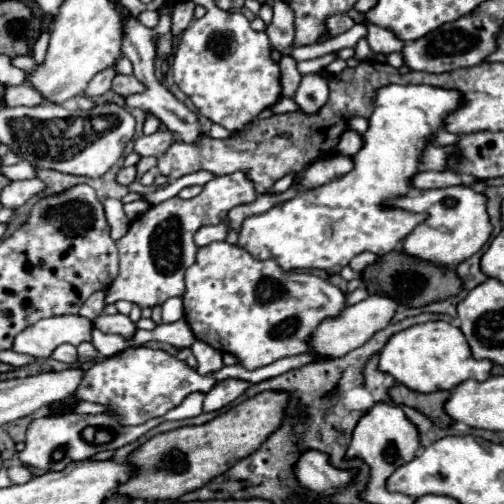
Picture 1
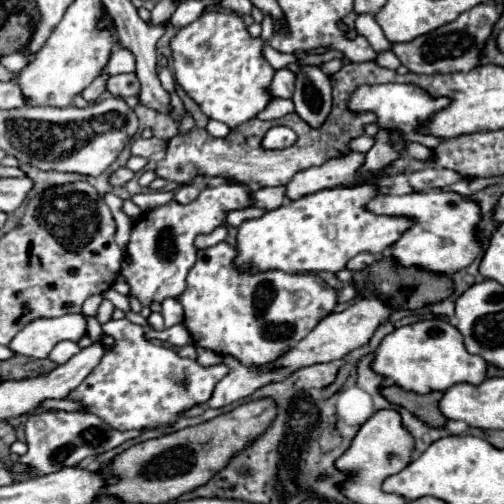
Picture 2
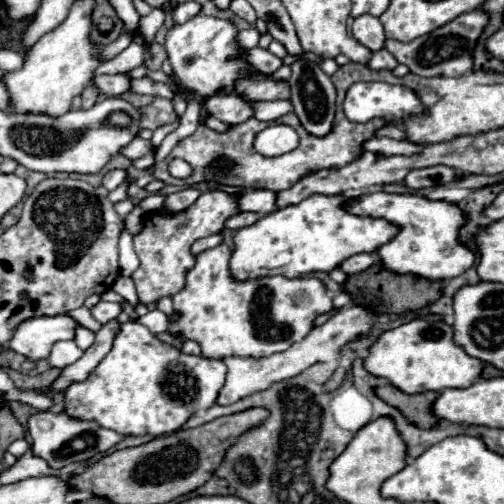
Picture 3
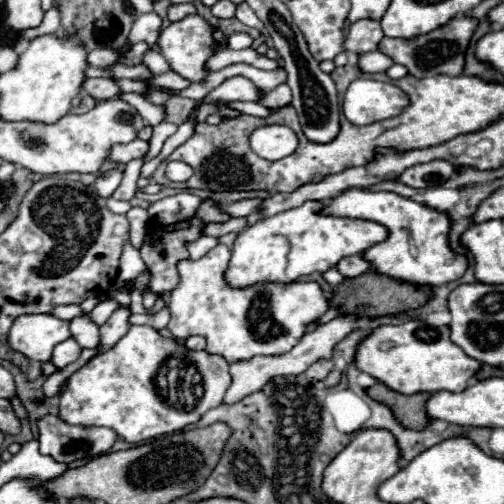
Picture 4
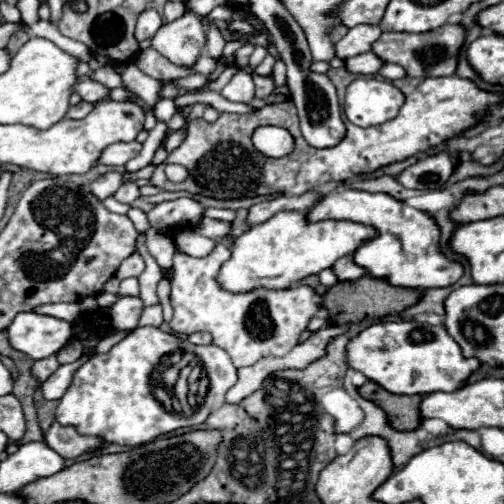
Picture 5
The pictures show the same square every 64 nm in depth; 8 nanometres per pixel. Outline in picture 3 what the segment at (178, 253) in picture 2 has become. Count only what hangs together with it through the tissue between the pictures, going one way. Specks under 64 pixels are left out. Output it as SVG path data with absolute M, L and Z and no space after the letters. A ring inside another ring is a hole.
M210 190L200 194L200 198L180 212L152 212L146 220L142 230L134 236L134 252L140 258L138 270L132 274L136 284L136 292L142 304L158 302L164 296L174 296L186 284L188 270L196 264L196 256L192 254L190 246L194 240L216 234L224 228L224 222L240 212L238 206L240 194L228 194L222 190Z

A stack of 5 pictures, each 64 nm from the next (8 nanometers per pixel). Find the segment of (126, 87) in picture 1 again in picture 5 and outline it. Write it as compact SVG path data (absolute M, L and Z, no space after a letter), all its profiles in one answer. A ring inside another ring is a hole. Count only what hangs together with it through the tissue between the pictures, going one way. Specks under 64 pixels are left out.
M82 78L76 84L74 90L82 96L82 100L88 100L92 104L96 104L96 102L100 102L100 100L104 100L104 98L110 96L110 88L104 86L104 84L100 84L100 82L96 82L96 80L92 80L92 78Z

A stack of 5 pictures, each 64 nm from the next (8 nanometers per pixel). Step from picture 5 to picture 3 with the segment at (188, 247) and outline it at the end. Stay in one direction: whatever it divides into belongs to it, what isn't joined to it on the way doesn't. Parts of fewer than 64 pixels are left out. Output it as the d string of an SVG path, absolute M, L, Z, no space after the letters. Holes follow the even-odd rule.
M218 232L218 234L210 234L210 236L206 236L206 238L200 238L200 240L196 240L194 244L192 244L192 254L200 254L200 252L204 252L204 250L208 250L208 248L214 248L214 246L218 246L218 244L222 244L222 232Z

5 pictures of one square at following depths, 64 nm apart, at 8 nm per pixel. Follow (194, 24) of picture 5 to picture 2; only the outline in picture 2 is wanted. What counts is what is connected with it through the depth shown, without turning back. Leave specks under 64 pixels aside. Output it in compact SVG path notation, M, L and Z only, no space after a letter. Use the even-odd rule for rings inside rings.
M202 14L186 28L180 28L170 46L176 84L184 88L208 118L224 122L230 130L256 118L272 100L270 84L276 70L262 54L264 40L250 36L238 14Z

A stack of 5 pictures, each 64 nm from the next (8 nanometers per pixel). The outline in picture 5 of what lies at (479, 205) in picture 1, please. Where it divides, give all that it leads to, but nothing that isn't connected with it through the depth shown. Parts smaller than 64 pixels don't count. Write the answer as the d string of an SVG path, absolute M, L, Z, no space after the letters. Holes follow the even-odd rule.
M342 190L342 192L330 192L324 196L320 204L310 208L308 220L352 220L360 224L370 224L378 230L378 236L370 242L362 244L354 252L356 264L366 268L368 274L376 278L388 278L394 286L404 288L440 288L454 284L462 274L464 266L460 262L454 262L446 258L446 254L440 250L440 226L436 220L426 214L424 210L412 208L402 200L392 198L390 194L372 194L362 190Z

